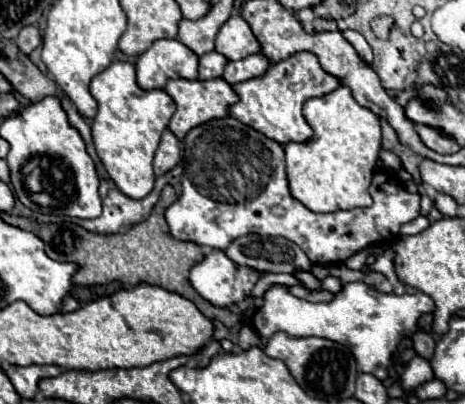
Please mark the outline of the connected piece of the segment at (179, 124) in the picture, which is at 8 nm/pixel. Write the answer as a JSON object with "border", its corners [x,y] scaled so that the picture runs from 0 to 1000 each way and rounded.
{"border":[[[477,191],[456,196],[456,200],[370,196],[370,200],[357,205],[353,225],[357,225],[357,230],[374,245],[374,255],[378,255],[378,280],[370,285],[361,319],[366,319],[387,349],[396,344],[396,334],[400,334],[409,319],[417,319],[417,314],[426,314],[426,309],[434,309],[434,304],[443,304],[443,300],[486,290],[486,285],[490,285],[490,265],[512,250],[508,230],[499,225],[499,215],[495,215]]]}

